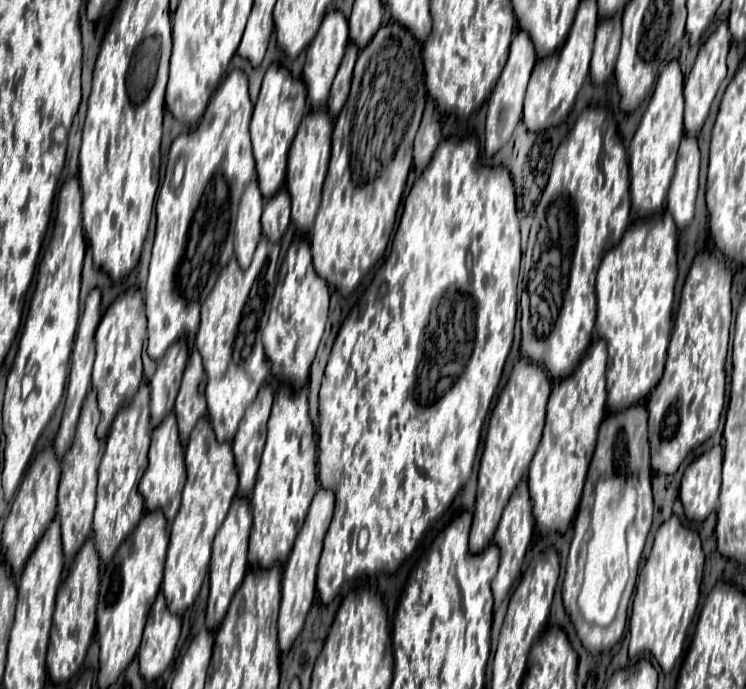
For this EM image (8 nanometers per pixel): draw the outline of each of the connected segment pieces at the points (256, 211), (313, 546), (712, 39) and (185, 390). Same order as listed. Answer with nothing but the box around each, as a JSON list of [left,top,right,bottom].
[[234,179,262,269],[278,487,334,651],[684,23,730,135],[174,349,206,445]]

